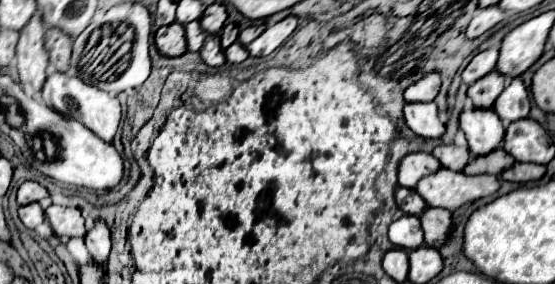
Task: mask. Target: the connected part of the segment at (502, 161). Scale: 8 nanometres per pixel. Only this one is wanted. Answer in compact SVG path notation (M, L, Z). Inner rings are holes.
M497 147L495 151L491 151L491 155L473 157L463 171L467 175L479 175L479 173L497 175L497 173L505 171L507 167L511 167L513 163L515 163L515 159L511 159L511 155L507 155L507 151L503 147Z

